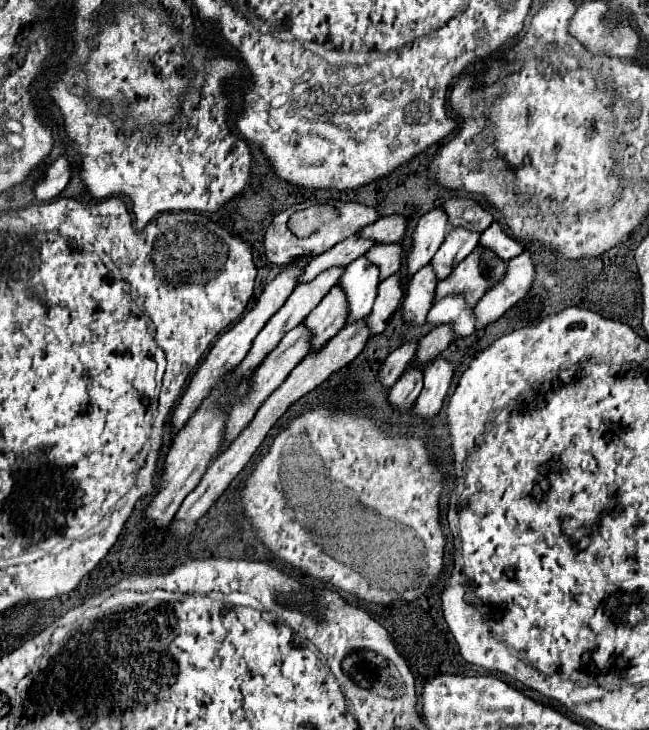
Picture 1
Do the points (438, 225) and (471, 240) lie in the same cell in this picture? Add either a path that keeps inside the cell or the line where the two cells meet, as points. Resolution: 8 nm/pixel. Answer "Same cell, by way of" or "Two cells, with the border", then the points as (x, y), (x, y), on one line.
Two cells, with the border (431, 262), (436, 251), (438, 251), (446, 235), (449, 233), (450, 227)

